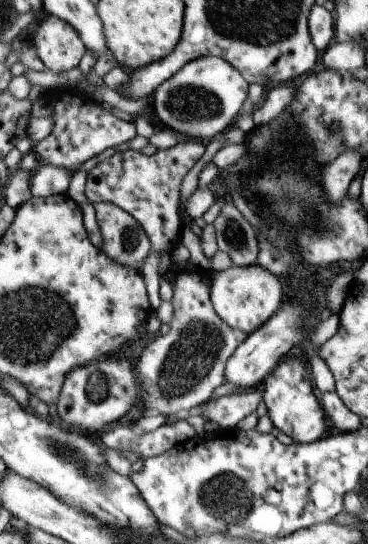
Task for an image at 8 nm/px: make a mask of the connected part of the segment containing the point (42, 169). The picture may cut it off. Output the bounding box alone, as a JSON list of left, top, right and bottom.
[29,165,73,197]

